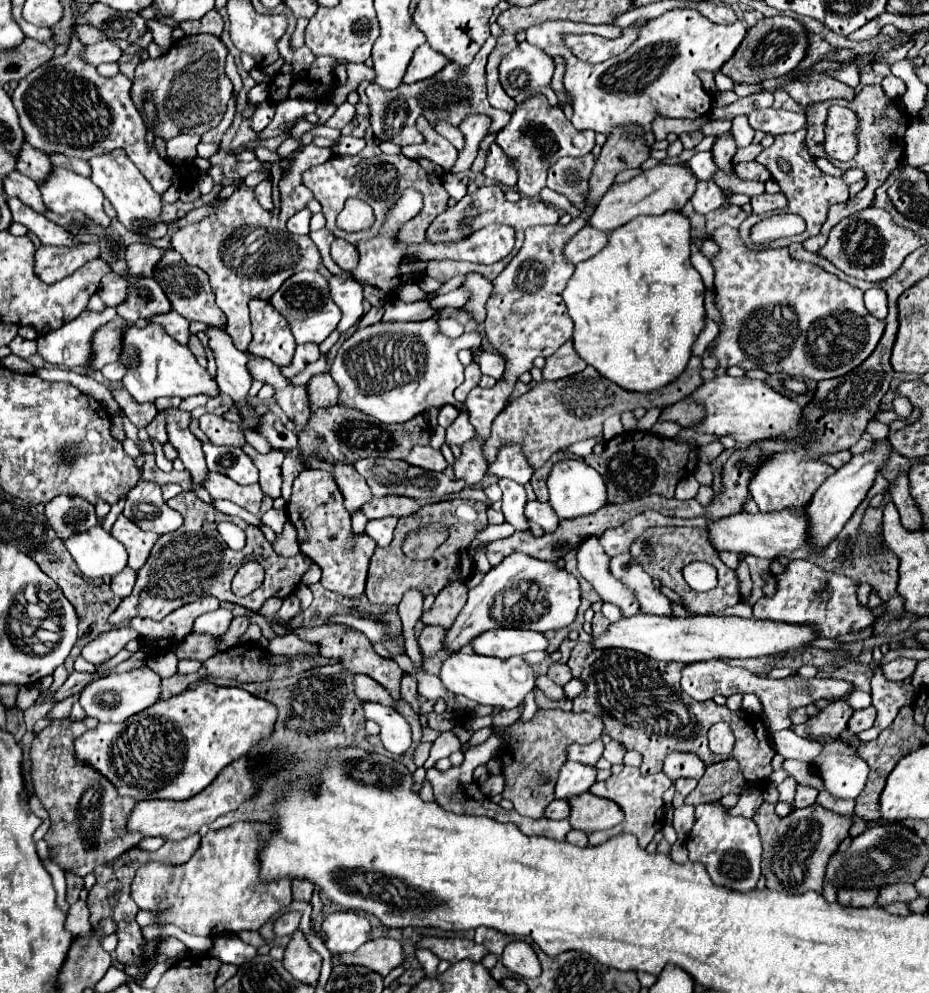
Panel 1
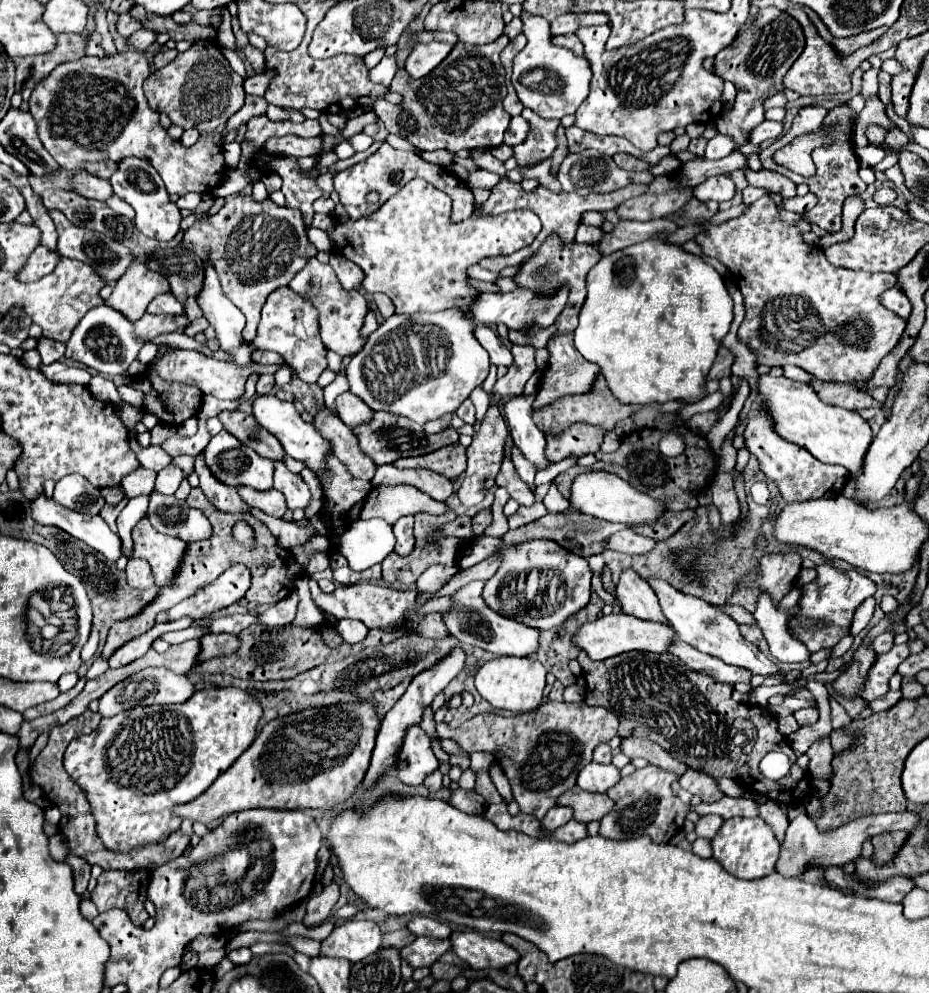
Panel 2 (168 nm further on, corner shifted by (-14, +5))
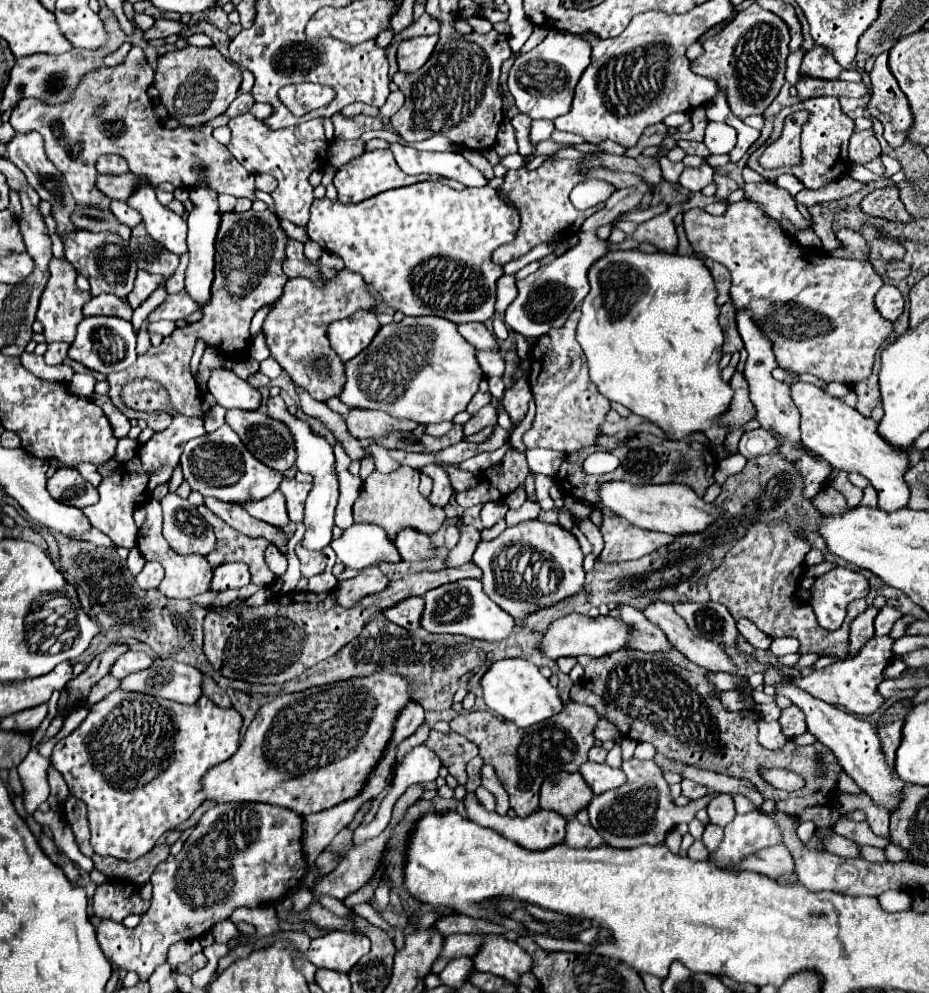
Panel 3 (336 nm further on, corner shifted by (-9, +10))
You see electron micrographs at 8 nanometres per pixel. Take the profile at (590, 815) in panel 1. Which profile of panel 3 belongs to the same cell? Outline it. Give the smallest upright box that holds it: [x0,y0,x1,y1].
[540,772,594,818]

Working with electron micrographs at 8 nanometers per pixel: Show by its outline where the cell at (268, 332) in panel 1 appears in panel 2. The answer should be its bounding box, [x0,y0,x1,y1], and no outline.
[251,287,327,383]

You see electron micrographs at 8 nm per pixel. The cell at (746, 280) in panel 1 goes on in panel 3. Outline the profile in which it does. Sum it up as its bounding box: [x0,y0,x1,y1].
[684,202,892,386]

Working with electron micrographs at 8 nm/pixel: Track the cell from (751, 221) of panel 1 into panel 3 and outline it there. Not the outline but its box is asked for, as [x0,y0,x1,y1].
[748,96,854,188]

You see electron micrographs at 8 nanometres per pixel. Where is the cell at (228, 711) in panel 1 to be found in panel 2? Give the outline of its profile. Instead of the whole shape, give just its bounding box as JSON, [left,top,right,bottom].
[65,687,263,851]

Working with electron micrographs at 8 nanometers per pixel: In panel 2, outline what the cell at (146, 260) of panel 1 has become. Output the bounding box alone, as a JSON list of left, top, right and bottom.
[105,257,167,321]

